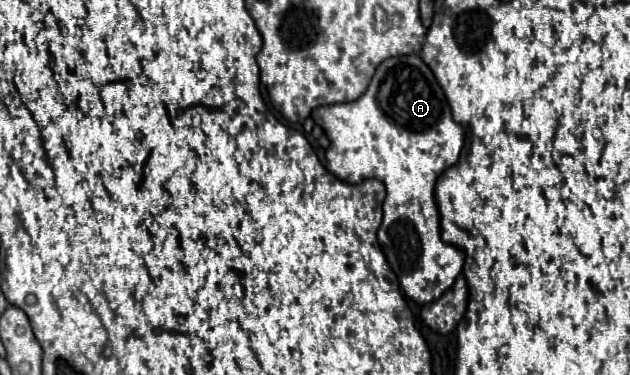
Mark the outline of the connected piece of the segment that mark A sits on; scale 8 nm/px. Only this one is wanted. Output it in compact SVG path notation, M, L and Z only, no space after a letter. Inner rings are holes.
M399 55L389 57L377 65L375 75L365 89L365 93L347 103L321 105L311 113L313 121L329 137L329 149L325 153L328 171L351 184L363 182L375 177L381 179L387 187L387 197L383 203L383 223L377 231L379 245L391 265L393 273L399 279L401 291L415 303L431 303L439 299L457 279L463 269L463 251L441 241L439 235L439 213L433 197L437 177L451 165L457 163L463 149L465 131L459 123L453 121L445 93L441 91L431 69L423 63L419 55Z

